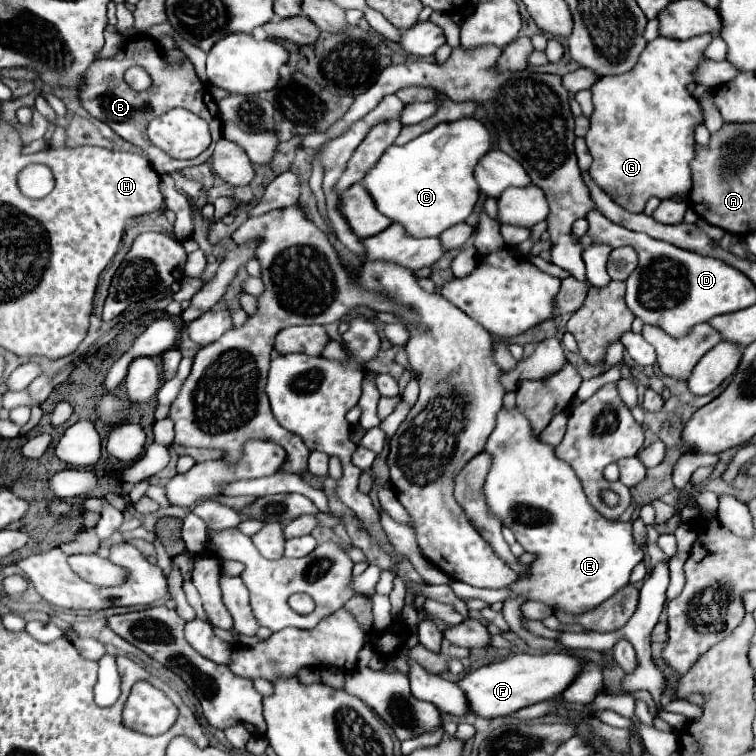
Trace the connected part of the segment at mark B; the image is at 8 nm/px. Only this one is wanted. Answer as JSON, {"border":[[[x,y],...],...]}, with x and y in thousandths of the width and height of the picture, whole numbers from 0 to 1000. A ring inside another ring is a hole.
{"border":[[[183,49],[183,52],[169,54],[161,62],[161,67],[156,67],[156,73],[151,78],[124,81],[119,86],[119,91],[114,91],[114,97],[108,97],[108,112],[103,112],[101,126],[108,136],[108,142],[122,155],[138,160],[151,176],[156,176],[161,184],[172,187],[175,192],[185,194],[188,200],[193,200],[196,192],[198,192],[198,187],[193,181],[196,163],[204,155],[217,152],[228,142],[243,142],[243,144],[259,149],[262,155],[267,155],[278,165],[280,192],[294,181],[294,160],[291,160],[291,152],[288,152],[288,139],[283,136],[283,131],[278,131],[275,115],[267,112],[267,107],[262,107],[251,81],[246,78],[238,86],[220,86],[214,70],[209,67],[209,57],[198,49]],[[177,86],[190,89],[198,97],[198,102],[201,102],[198,118],[177,120],[164,107],[164,97]],[[278,139],[280,139],[280,149],[278,149]]]}

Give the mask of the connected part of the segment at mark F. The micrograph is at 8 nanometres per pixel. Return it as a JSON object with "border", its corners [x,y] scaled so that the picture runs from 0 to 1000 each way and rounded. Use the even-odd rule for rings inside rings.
{"border":[[[683,864],[667,874],[656,874],[630,888],[619,888],[619,893],[603,903],[616,917],[616,927],[622,933],[624,946],[638,951],[653,951],[653,948],[669,948],[690,935],[706,933],[712,927],[725,927],[741,919],[765,893],[767,882],[770,882],[767,872],[751,864],[722,864],[722,866]]]}

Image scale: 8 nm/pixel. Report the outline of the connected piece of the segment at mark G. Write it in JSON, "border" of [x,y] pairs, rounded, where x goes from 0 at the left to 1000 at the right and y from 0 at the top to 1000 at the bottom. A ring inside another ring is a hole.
{"border":[[[939,44],[907,54],[868,49],[854,60],[854,65],[844,78],[844,86],[833,91],[833,97],[794,102],[780,115],[786,149],[780,155],[780,173],[775,176],[775,192],[780,197],[786,216],[780,218],[778,229],[783,239],[796,253],[802,253],[802,258],[812,269],[823,271],[833,282],[849,282],[860,261],[870,261],[870,263],[899,261],[907,269],[913,263],[913,245],[915,245],[913,213],[918,210],[918,197],[921,197],[918,173],[923,165],[931,165],[931,147],[926,136],[907,120],[907,112],[918,110],[915,97],[923,81],[931,78],[929,67],[939,54],[942,54]]]}

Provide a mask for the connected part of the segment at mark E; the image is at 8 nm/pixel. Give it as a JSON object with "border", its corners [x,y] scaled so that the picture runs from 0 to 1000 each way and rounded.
{"border":[[[683,536],[675,538],[675,541],[672,541],[672,538],[664,538],[664,541],[659,544],[656,565],[653,565],[653,570],[648,573],[648,578],[646,578],[646,583],[643,583],[643,589],[640,589],[640,597],[648,599],[648,604],[651,604],[648,626],[643,628],[643,636],[640,636],[640,657],[643,657],[643,668],[646,668],[646,673],[648,673],[648,681],[651,681],[651,684],[659,684],[661,692],[664,692],[667,697],[672,697],[672,700],[690,700],[690,702],[680,702],[680,705],[683,705],[683,713],[690,718],[693,729],[709,731],[709,734],[712,734],[712,742],[706,742],[704,747],[700,747],[698,758],[696,758],[696,761],[687,762],[685,769],[683,769],[680,774],[668,779],[635,780],[612,770],[601,767],[595,775],[604,790],[608,790],[610,792],[631,791],[642,795],[646,800],[649,800],[656,796],[667,796],[675,790],[689,788],[701,792],[701,795],[717,795],[717,798],[722,798],[722,800],[728,800],[728,803],[738,803],[738,806],[746,806],[746,808],[751,808],[751,811],[770,811],[770,808],[783,806],[786,800],[794,800],[796,795],[802,795],[804,790],[810,790],[820,776],[825,776],[825,774],[831,771],[839,747],[847,745],[849,737],[852,737],[849,726],[847,726],[844,721],[839,721],[839,713],[836,713],[836,692],[825,692],[825,689],[804,689],[804,687],[799,687],[791,676],[786,676],[786,671],[778,665],[778,660],[775,660],[775,655],[772,655],[772,649],[770,649],[770,642],[767,642],[762,626],[754,620],[754,615],[749,615],[746,610],[741,610],[741,607],[735,604],[730,589],[717,586],[717,583],[706,575],[706,567],[701,567],[701,557],[696,557],[696,552],[690,552],[690,544],[685,544]]]}

